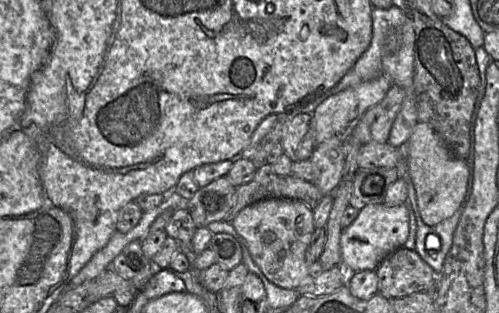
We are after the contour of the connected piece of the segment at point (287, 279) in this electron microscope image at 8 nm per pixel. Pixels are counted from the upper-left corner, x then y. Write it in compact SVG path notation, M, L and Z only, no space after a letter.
M267 198L242 209L231 223L246 241L249 253L263 275L273 284L296 289L310 275L306 251L315 230L313 209L306 203Z

